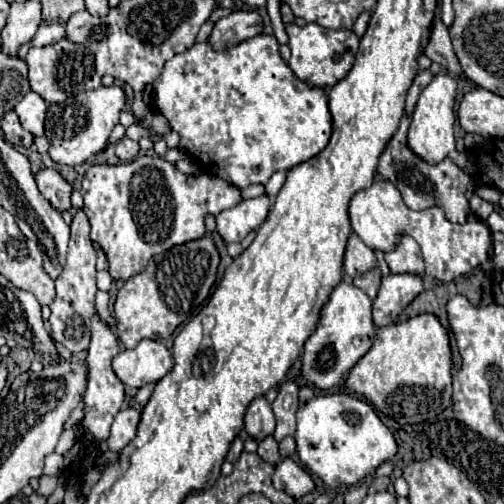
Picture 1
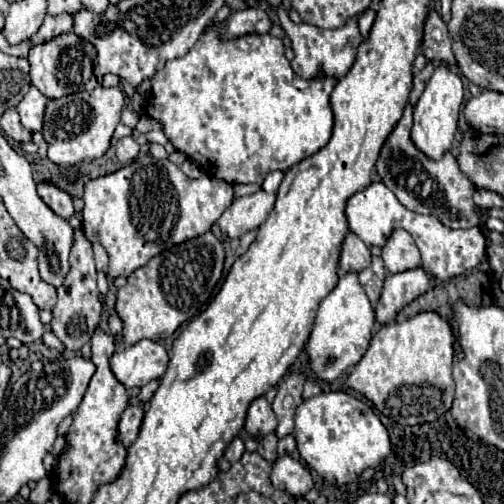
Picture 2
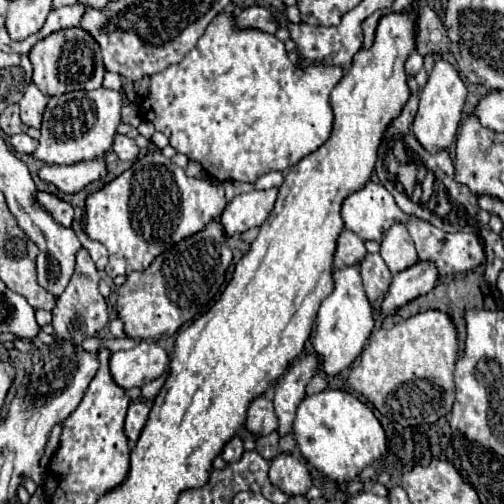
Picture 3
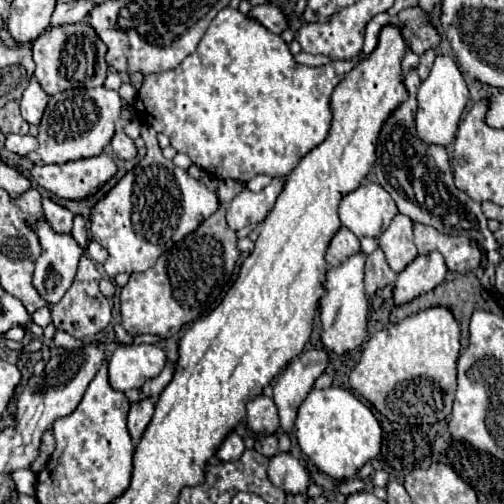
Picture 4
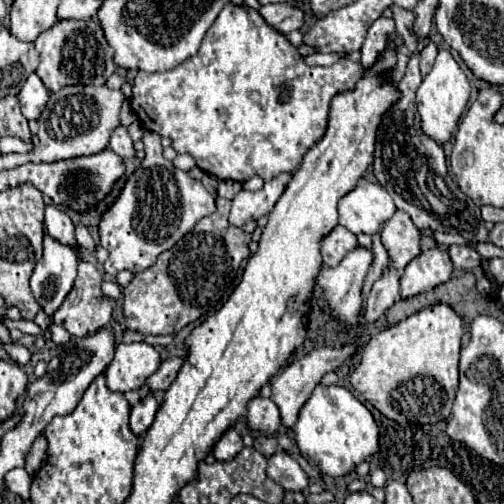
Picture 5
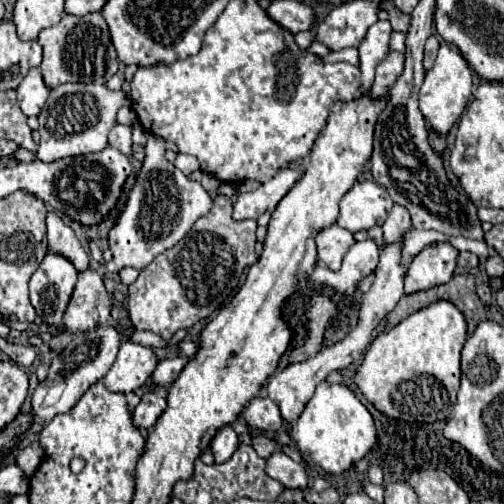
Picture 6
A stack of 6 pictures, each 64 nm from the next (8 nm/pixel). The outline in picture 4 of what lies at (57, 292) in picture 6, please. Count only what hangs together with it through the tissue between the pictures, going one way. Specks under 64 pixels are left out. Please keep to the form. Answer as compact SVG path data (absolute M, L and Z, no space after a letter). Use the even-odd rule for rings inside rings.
M40 218L36 222L36 236L40 240L42 254L36 260L34 286L36 286L36 290L40 292L40 296L44 300L48 300L50 304L56 304L64 296L64 292L70 288L70 284L72 284L74 276L76 276L78 260L84 254L84 248L80 248L80 244L72 238L72 234L58 234L58 232L54 232L46 218Z

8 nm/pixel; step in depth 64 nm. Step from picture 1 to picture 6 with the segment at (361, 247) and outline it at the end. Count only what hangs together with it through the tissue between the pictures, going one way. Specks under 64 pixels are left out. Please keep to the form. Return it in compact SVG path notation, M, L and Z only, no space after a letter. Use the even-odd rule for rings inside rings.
M332 224L330 228L324 228L322 232L318 232L316 236L316 244L318 244L318 258L320 262L324 262L330 270L338 270L342 264L344 254L348 252L348 248L354 244L354 236L340 228L338 224Z

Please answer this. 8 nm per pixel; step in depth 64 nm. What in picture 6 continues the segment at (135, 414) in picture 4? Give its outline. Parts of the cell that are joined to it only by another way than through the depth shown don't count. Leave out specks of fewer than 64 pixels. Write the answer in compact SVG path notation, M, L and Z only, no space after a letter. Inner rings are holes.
M148 392L142 396L140 404L132 412L132 424L140 430L150 430L164 410L166 410L166 400L156 392Z

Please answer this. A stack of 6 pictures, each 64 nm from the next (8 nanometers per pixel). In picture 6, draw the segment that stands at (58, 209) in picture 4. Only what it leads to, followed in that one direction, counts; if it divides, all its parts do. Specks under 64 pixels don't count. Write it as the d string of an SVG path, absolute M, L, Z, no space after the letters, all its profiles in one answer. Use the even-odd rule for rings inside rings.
M48 212L46 226L48 226L48 246L52 248L52 252L68 256L78 270L86 270L88 254L84 252L80 240L76 238L74 230L66 224L66 220L56 212Z

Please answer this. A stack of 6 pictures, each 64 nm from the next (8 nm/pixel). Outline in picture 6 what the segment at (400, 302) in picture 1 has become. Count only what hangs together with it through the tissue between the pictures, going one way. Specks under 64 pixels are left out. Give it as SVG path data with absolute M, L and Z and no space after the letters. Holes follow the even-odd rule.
M450 244L426 246L410 264L404 276L404 292L420 292L446 284L456 268L458 250Z

